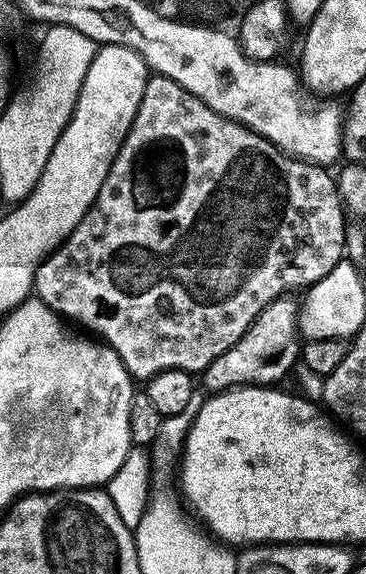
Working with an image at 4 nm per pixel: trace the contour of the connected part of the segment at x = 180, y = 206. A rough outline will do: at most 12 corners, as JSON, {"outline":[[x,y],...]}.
{"outline":[[152,75],[34,295],[202,374],[344,259],[336,177]]}

